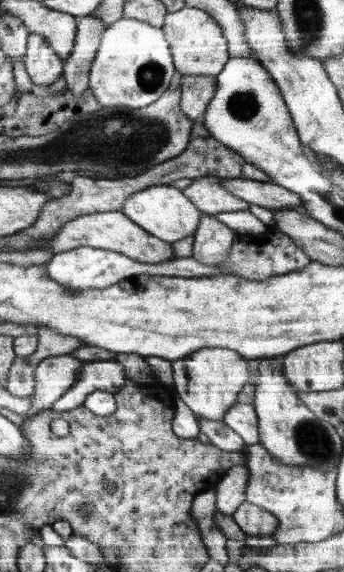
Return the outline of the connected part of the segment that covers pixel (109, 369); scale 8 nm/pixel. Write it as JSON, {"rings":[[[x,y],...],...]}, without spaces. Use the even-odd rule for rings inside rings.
{"rings":[[[115,359],[82,363],[76,383],[60,396],[51,408],[56,411],[76,409],[83,405],[86,397],[93,391],[103,389],[117,394],[126,381],[128,380],[124,377],[124,369]]]}

